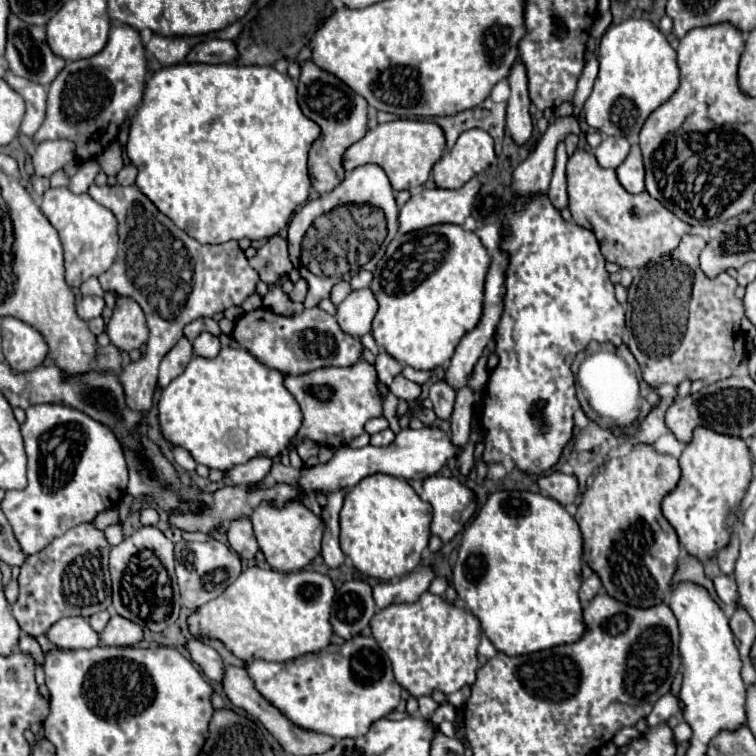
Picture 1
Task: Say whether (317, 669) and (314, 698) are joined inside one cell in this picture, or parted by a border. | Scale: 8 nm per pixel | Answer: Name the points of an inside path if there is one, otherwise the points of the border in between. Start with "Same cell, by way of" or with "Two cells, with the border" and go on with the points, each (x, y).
Same cell, by way of (319, 684)

